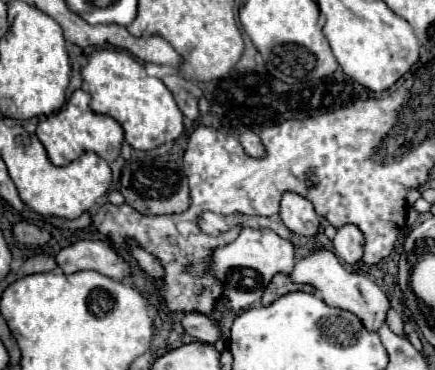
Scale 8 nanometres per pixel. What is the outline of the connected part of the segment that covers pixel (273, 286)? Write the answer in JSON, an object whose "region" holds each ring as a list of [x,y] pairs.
{"region":[[[277,274],[277,276],[269,282],[269,286],[267,286],[267,290],[265,290],[263,298],[261,298],[261,304],[263,304],[263,306],[271,306],[277,298],[281,298],[281,296],[285,296],[285,294],[289,294],[289,292],[295,292],[295,290],[303,290],[303,292],[311,292],[311,294],[315,292],[313,286],[293,284],[289,276]]]}

